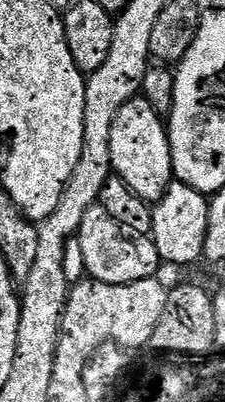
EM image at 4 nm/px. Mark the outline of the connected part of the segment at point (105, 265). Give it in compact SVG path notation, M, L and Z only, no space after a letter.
M100 205L87 209L87 214L83 217L83 225L79 225L75 236L75 247L82 253L85 275L107 285L131 285L135 281L151 279L158 274L157 270L162 270L163 267L152 238L124 231L119 221L111 221L107 209L103 209Z

